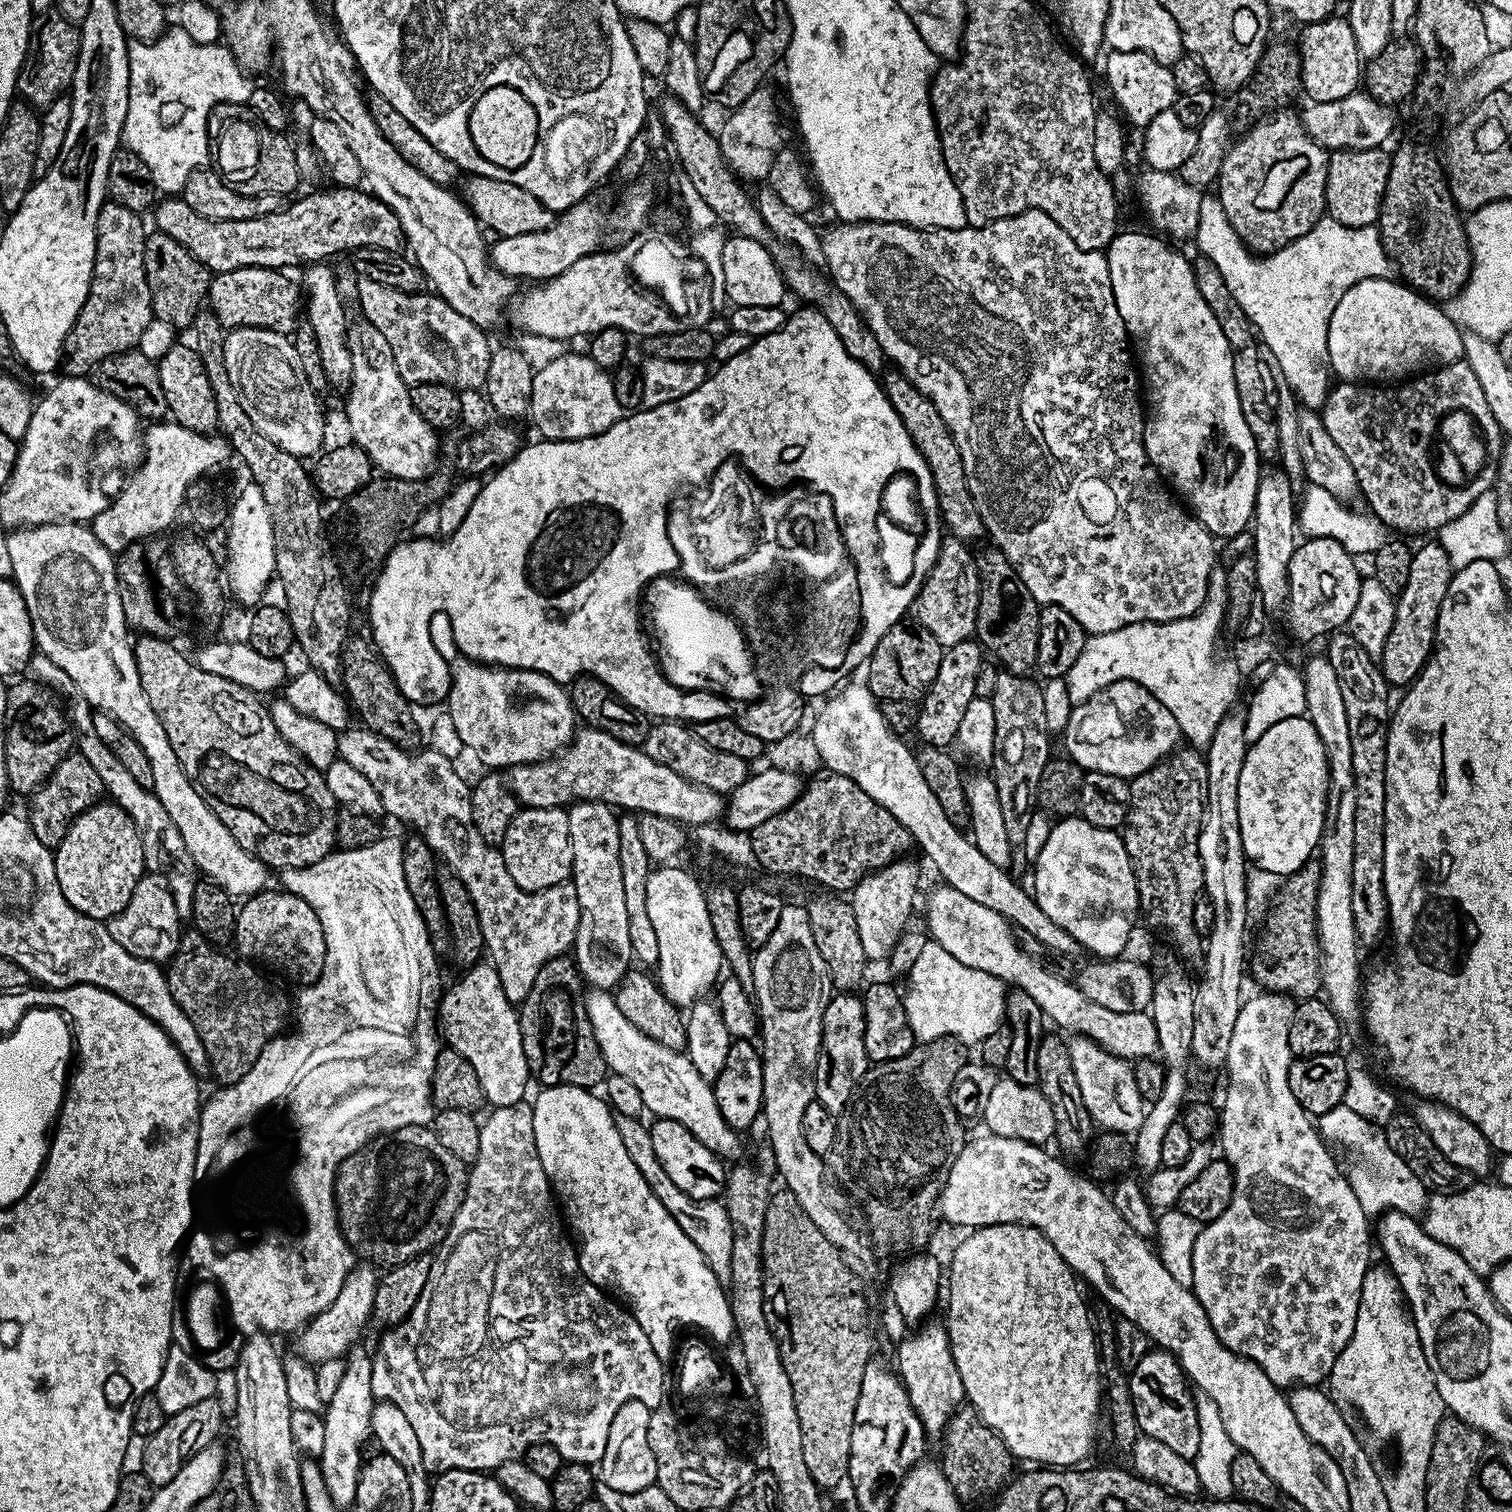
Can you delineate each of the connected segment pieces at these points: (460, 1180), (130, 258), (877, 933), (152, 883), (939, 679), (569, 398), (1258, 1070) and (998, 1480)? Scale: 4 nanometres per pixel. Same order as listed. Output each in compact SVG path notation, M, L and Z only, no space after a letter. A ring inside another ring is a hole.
M414 1122L405 1128L400 1127L393 1132L387 1131L375 1137L371 1142L365 1144L363 1148L359 1148L353 1156L346 1157L339 1168L344 1171L344 1174L342 1174L342 1178L344 1178L342 1188L335 1188L336 1217L340 1223L340 1230L348 1239L348 1244L352 1247L353 1253L376 1266L381 1266L380 1264L384 1264L383 1266L401 1264L407 1260L412 1260L415 1256L431 1253L433 1249L439 1246L454 1222L454 1214L458 1214L458 1210L462 1206L462 1198L466 1194L469 1174L469 1169L464 1161L454 1158L454 1154L450 1154L450 1150L446 1150L446 1146L442 1146L442 1142L438 1142L436 1133L432 1131L431 1127L424 1125L423 1128L420 1122Z
M105 202L100 208L90 290L72 332L64 339L62 372L65 377L87 377L98 362L114 354L133 351L142 330L154 319L144 265L146 231L140 220L143 220L141 213L126 210L126 206Z
M897 858L885 868L869 872L857 882L850 892L850 903L857 919L858 935L868 962L887 961L900 936L909 927L912 903L916 900L916 887L920 884L920 872L912 860Z
M145 874L141 876L138 886L134 886L134 894L130 894L130 902L111 920L107 921L110 938L122 946L134 958L139 960L153 960L163 965L171 960L178 950L182 935L182 917L174 906L174 898L170 894L168 885L159 876Z
M975 639L963 640L944 649L938 674L918 704L914 728L917 733L920 731L921 745L929 744L947 749L956 744L958 726L962 726L962 714L966 714L966 706L970 706L970 702L977 699L976 679L981 663L982 648Z
M588 354L556 356L533 374L530 405L532 424L546 440L581 440L602 434L622 418L612 376L597 366Z
M1260 990L1257 993L1257 996L1252 996L1249 1000L1247 997L1240 1005L1240 1013L1230 1039L1226 1068L1233 1072L1233 1077L1250 1082L1250 1086L1273 1088L1278 1081L1288 1079L1288 1071L1294 1059L1290 1050L1290 1022L1294 1022L1297 1001L1291 996L1285 996L1283 992Z
M965 1402L957 1408L946 1426L943 1439L944 1453L938 1457L938 1463L961 1501L974 1499L978 1488L999 1489L1009 1479L1009 1472L1014 1463L1011 1452L999 1434L990 1426L986 1426L986 1422L982 1422L982 1418L971 1404Z

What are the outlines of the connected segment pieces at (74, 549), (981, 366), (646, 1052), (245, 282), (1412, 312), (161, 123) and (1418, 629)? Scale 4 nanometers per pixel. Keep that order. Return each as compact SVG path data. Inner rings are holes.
M55 522L19 527L9 531L7 538L12 563L11 579L28 603L28 613L32 615L32 639L39 655L50 658L54 666L62 666L86 702L93 709L115 718L136 739L138 746L146 750L146 758L150 758L151 789L156 793L158 802L166 806L166 814L174 818L174 826L178 826L178 834L182 834L182 842L186 842L186 850L190 850L190 858L194 858L197 869L213 884L225 888L233 898L247 898L265 891L267 884L264 883L270 875L268 865L238 846L228 827L196 793L190 778L186 778L182 770L182 762L178 762L178 754L174 754L174 746L170 746L170 738L166 738L166 730L162 730L162 722L158 722L158 714L154 714L154 706L150 706L146 698L146 690L142 690L138 666L132 653L133 641L128 640L130 629L124 621L122 598L118 594L113 553L102 546L91 527L83 523Z
M1029 208L1028 211L1017 216L1007 216L1001 220L983 224L980 228L965 226L962 228L925 230L911 228L908 224L836 222L836 225L828 233L823 233L821 246L822 250L825 251L827 275L832 283L836 285L838 291L846 294L846 298L850 298L850 302L860 311L861 316L870 326L870 330L874 330L874 338L878 338L885 357L891 363L893 360L896 363L893 365L898 371L911 384L918 386L918 390L922 390L922 394L926 394L926 398L930 398L930 402L934 402L934 406L938 406L938 414L942 414L942 422L946 422L946 426L950 426L950 434L954 434L954 442L958 442L958 454L962 454L962 466L966 466L966 482L970 486L970 494L978 506L978 514L982 518L987 535L990 540L992 536L991 543L1004 552L1009 562L1016 567L1016 573L1020 575L1026 590L1030 590L1030 594L1036 599L1037 604L1041 606L1046 604L1062 606L1062 610L1066 610L1071 614L1083 626L1084 631L1089 634L1106 634L1114 630L1122 630L1122 626L1144 624L1148 620L1155 624L1167 624L1169 620L1181 620L1187 616L1193 616L1197 610L1205 607L1212 570L1218 564L1218 560L1216 560L1217 541L1208 533L1206 526L1202 526L1199 518L1192 515L1191 511L1169 491L1160 473L1156 471L1156 467L1148 461L1148 455L1144 449L1146 412L1145 409L1140 409L1140 384L1136 381L1138 368L1137 365L1136 368L1132 365L1132 356L1128 353L1128 344L1130 345L1128 327L1122 322L1122 314L1118 314L1118 306L1114 302L1114 290L1110 286L1110 266L1108 265L1107 255L1103 251L1087 252L1082 250L1074 242L1074 238L1070 238L1070 234L1066 234L1066 230L1062 230L1062 226L1058 226L1058 222L1054 222L1054 218L1050 218L1050 214L1039 212L1033 208Z
M592 990L589 993L589 996L587 993L583 997L584 1009L588 1011L592 1033L602 1050L602 1058L613 1073L634 1084L645 1109L652 1111L653 1117L686 1126L686 1130L690 1130L702 1146L721 1158L738 1155L740 1140L736 1137L739 1136L737 1129L731 1128L722 1118L713 1085L704 1080L698 1070L694 1070L688 1055L683 1051L667 1049L640 1032L626 1020L609 991Z
M239 268L217 272L213 275L206 300L218 322L228 330L265 328L271 332L292 334L302 316L301 285L275 268Z
M1392 278L1363 280L1350 286L1350 290L1342 294L1342 302L1334 306L1334 314L1330 318L1328 362L1331 371L1335 375L1337 372L1339 379L1344 382L1392 382L1397 378L1411 377L1425 366L1457 363L1464 355L1462 332L1456 329L1455 322L1440 308L1443 307L1439 303Z
M172 26L152 43L132 42L128 45L130 62L130 86L128 109L124 123L123 143L146 166L150 166L152 183L164 194L183 193L186 178L197 168L205 167L210 160L208 118L218 104L244 104L250 98L254 81L244 76L245 69L223 43L199 44L178 26Z
M1440 543L1424 544L1420 549L1417 547L1413 551L1410 576L1406 578L1406 586L1396 596L1394 626L1390 626L1386 646L1378 661L1380 672L1389 685L1411 684L1428 663L1428 657L1432 655L1436 642L1438 610L1442 606L1442 598L1446 598L1453 571L1450 558Z

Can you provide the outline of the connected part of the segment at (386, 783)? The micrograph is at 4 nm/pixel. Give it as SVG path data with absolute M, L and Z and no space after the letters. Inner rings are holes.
M349 726L337 735L336 751L339 759L350 762L354 770L366 774L374 790L378 790L378 798L382 798L385 813L404 824L413 824L416 827L413 829L423 836L433 853L460 879L462 886L466 886L474 902L474 910L478 910L478 922L484 931L484 947L490 963L496 968L498 982L502 982L502 994L506 994L513 1006L523 1004L534 986L534 978L538 978L538 970L573 947L579 924L578 893L574 884L565 882L544 888L541 892L527 892L514 882L514 878L510 878L510 870L506 870L499 847L486 843L474 826L469 781L464 781L456 773L456 764L451 759L433 750L416 752L402 748L385 736L360 726Z

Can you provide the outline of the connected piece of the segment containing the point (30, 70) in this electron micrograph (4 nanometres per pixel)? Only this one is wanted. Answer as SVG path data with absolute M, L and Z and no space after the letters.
M55 10L35 13L32 29L28 31L28 53L16 80L16 91L23 103L43 110L50 107L59 96L65 95L71 89L79 53L80 30L77 25L71 24L62 13Z

